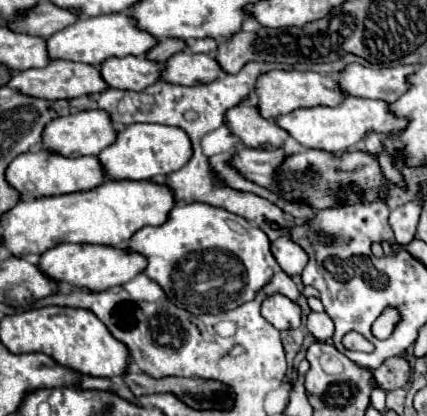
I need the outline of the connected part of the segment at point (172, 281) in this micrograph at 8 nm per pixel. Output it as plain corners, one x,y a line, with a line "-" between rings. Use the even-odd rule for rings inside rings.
180,199
175,201
174,209
168,213
168,219
162,225
156,225
156,227
146,225
138,229
130,237
126,251
140,253
142,257
146,257
148,265
144,269
144,275
148,275
154,283
158,283
164,289
166,297
176,307
186,309
194,315
200,315
200,313
220,315
252,301
262,291
262,287
270,283
278,267
274,255
270,253
270,241
262,229
252,227
244,217
236,213
228,213
226,209
212,207
208,203
198,203
198,201
185,203
-
210,249
230,253
232,257
210,257

